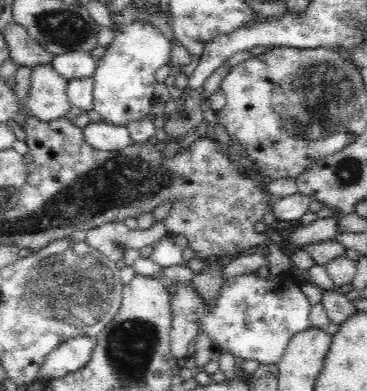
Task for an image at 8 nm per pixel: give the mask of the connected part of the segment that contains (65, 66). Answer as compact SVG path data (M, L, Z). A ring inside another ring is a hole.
M70 51L61 55L54 55L50 64L59 75L62 75L68 81L82 77L92 77L96 59L90 52Z

